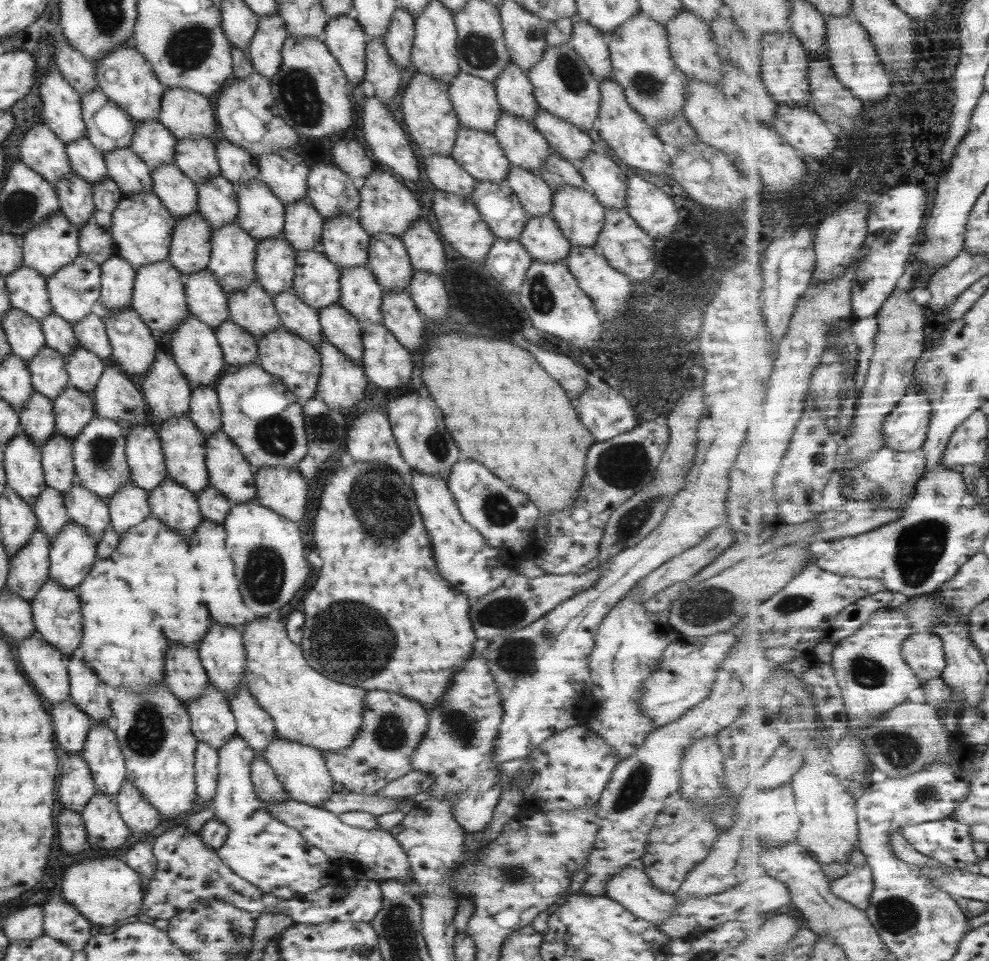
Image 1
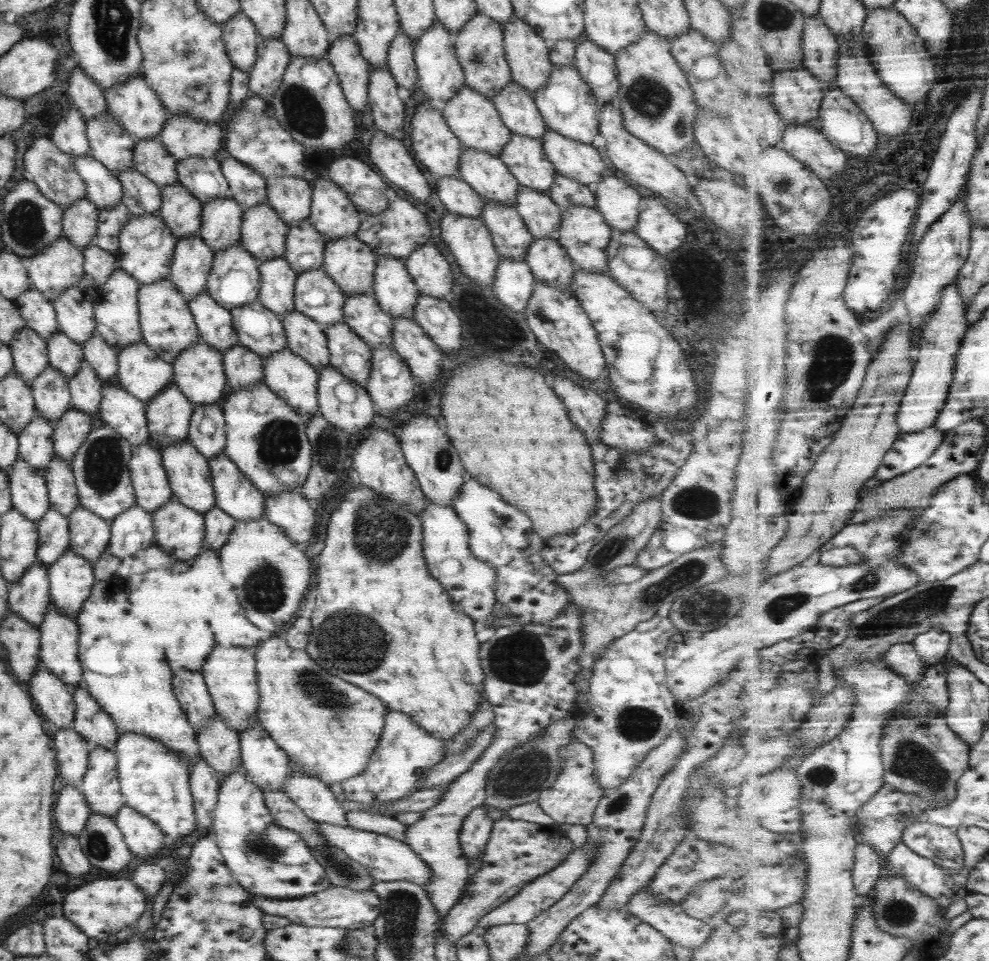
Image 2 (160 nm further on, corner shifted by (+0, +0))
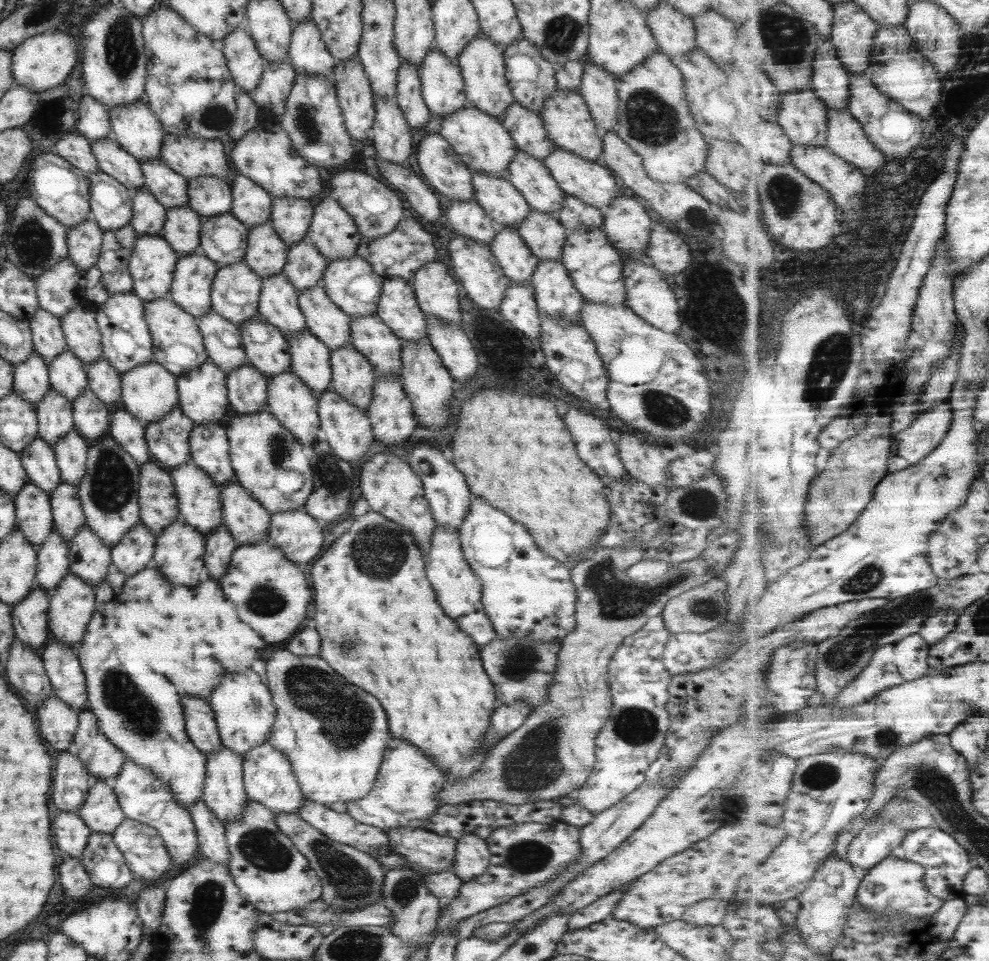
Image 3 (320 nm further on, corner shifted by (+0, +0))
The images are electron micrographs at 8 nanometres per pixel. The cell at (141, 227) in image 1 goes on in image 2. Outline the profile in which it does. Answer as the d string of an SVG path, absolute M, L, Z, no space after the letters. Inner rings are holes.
M155 213L129 216L117 235L119 257L115 264L139 285L159 282L168 276L175 242L176 239L171 235L171 231Z

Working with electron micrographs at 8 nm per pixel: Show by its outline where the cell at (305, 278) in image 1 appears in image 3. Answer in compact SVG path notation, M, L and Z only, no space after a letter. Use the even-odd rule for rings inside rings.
M321 282L299 291L296 301L306 329L330 351L350 342L349 317L329 300Z

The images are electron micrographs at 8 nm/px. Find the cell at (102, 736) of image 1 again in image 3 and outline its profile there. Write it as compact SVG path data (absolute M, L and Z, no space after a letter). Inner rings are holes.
M93 780L76 814L90 832L112 833L124 819L109 780Z

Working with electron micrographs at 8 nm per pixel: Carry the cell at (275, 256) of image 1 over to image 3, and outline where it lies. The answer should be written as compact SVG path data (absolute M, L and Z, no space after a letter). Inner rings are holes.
M282 272L264 278L258 294L257 314L265 323L277 326L287 341L306 328L297 308L297 296L297 290L289 284Z

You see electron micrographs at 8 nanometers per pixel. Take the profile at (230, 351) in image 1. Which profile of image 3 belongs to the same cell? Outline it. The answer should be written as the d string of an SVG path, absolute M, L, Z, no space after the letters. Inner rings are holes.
M248 361L225 373L226 399L230 412L251 414L266 406L266 379Z

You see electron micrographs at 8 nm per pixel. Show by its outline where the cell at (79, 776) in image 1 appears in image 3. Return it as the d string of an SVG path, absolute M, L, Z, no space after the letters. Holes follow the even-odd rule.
M59 810L59 814L51 822L51 832L55 846L63 854L79 859L91 833L78 814L68 810Z

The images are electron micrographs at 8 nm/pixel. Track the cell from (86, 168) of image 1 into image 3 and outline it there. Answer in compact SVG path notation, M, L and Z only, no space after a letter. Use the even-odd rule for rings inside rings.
M99 170L89 175L88 184L89 217L102 232L115 231L130 222L130 190Z

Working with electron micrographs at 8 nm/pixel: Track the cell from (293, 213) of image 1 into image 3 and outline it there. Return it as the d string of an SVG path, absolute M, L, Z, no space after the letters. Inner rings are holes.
M304 237L286 250L282 273L289 284L299 292L321 282L326 263L324 256Z

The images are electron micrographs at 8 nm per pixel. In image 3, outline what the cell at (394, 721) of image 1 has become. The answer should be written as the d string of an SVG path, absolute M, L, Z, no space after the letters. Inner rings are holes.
M388 737L385 750L382 754L380 769L377 771L375 781L371 791L357 800L348 800L346 804L346 813L361 824L378 828L379 830L389 830L396 826L408 826L409 828L424 828L428 818L442 805L437 798L437 793L441 791L446 777L442 768L426 754L421 752L420 748L411 746L408 742L403 742L400 738Z

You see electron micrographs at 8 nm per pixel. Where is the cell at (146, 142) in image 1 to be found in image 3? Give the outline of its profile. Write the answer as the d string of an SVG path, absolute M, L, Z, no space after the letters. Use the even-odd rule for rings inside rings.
M159 156L139 160L143 189L147 189L157 203L166 210L187 203L187 182L162 163Z

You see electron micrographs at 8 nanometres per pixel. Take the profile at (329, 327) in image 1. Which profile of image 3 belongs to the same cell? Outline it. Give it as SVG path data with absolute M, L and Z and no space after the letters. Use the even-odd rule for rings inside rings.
M350 343L330 351L330 388L349 404L365 410L378 379L367 359Z

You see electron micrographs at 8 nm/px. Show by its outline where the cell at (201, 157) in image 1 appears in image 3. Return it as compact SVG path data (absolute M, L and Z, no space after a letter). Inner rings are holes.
M215 177L187 179L187 206L205 218L230 212L230 184Z

